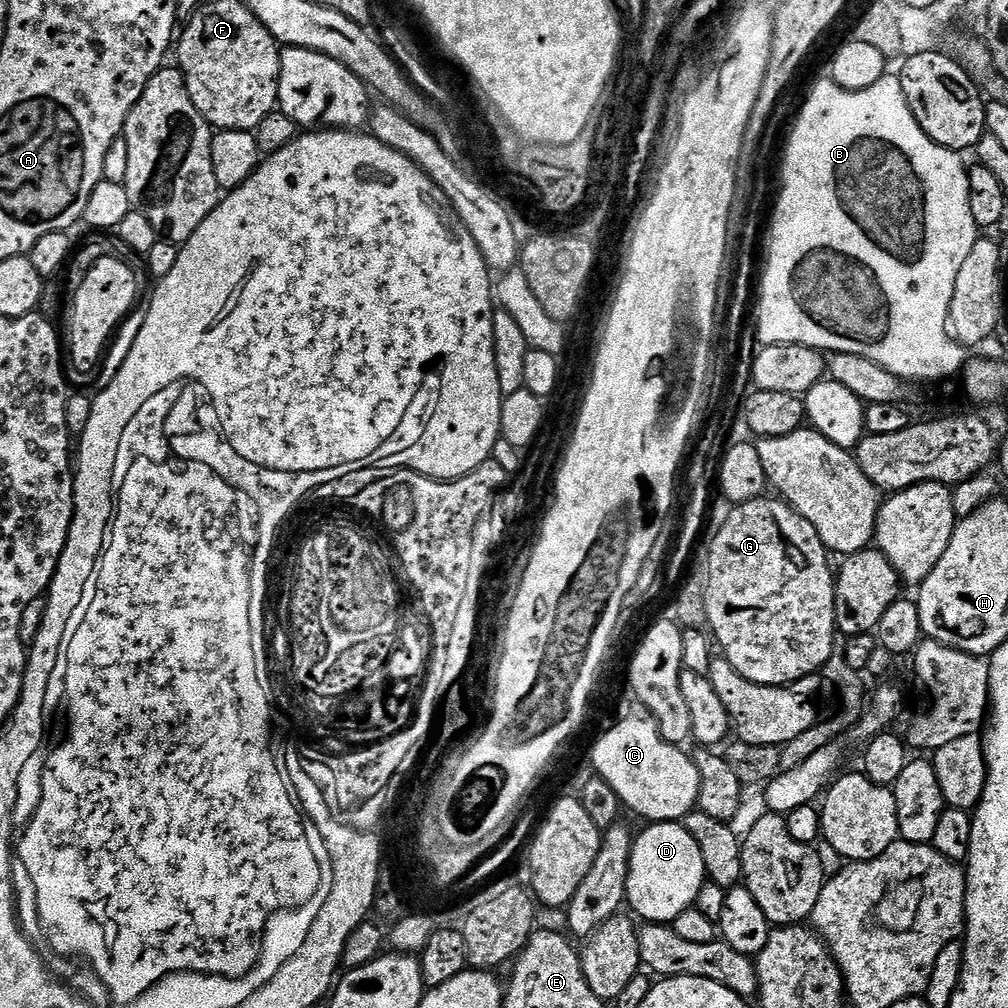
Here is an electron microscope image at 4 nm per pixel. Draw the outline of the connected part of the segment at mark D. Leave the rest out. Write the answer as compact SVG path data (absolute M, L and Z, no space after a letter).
M652 822L632 842L626 882L626 904L641 921L671 925L686 909L693 907L698 890L706 882L702 850L680 822Z

